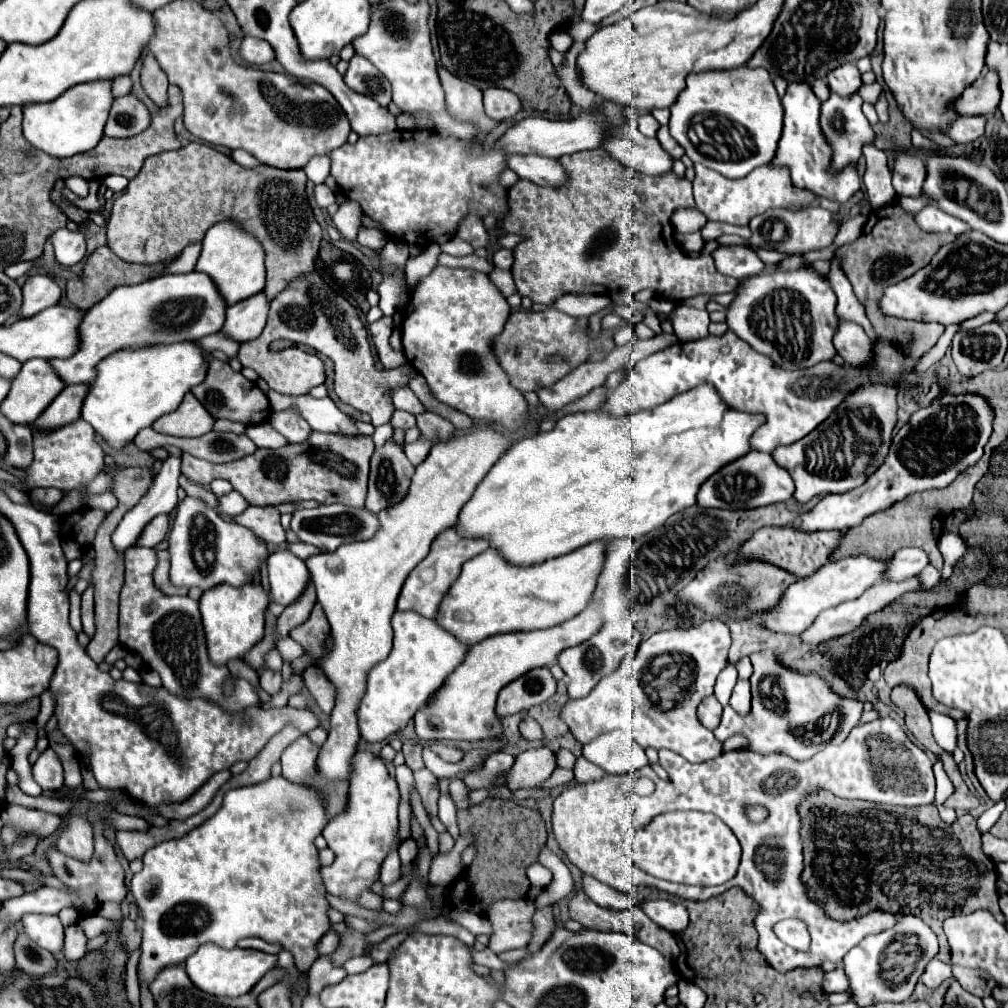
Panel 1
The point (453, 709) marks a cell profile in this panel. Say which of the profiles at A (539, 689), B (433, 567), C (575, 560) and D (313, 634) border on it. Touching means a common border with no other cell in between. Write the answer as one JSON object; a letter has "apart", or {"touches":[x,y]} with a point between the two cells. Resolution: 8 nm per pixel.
{"A":{"touches":[510,682]},"B":"apart","C":{"touches":[531,630]},"D":"apart"}

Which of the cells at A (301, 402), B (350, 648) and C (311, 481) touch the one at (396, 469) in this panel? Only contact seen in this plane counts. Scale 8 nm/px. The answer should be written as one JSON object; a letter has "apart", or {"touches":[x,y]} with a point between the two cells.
{"A":"apart","B":{"touches":[402,497]},"C":{"touches":[368,477]}}

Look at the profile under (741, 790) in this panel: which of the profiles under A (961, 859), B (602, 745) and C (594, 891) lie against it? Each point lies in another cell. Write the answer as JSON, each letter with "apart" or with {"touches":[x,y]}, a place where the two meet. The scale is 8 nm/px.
{"A":{"touches":[823,907]},"B":{"touches":[615,774]},"C":{"touches":[606,884]}}

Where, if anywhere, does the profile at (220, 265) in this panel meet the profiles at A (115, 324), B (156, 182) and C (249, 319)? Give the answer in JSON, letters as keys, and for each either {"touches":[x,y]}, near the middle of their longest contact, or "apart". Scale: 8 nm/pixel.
{"A":{"touches":[214,284]},"B":{"touches":[248,232]},"C":{"touches":[245,298]}}

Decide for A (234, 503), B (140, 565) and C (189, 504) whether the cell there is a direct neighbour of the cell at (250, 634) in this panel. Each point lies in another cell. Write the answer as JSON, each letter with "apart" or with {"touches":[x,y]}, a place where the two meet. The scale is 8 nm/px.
{"A":"apart","B":{"touches":[205,638]},"C":{"touches":[228,584]}}

